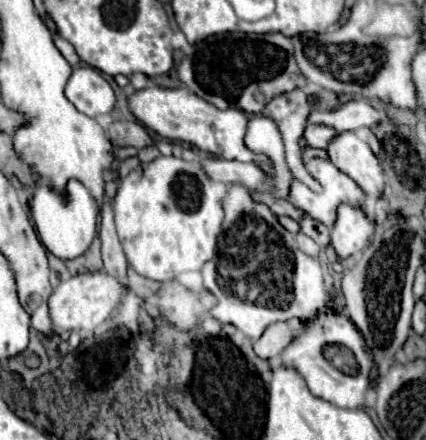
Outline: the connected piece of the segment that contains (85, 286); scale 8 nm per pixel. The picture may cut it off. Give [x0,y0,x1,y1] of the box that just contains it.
[48,271,124,331]

